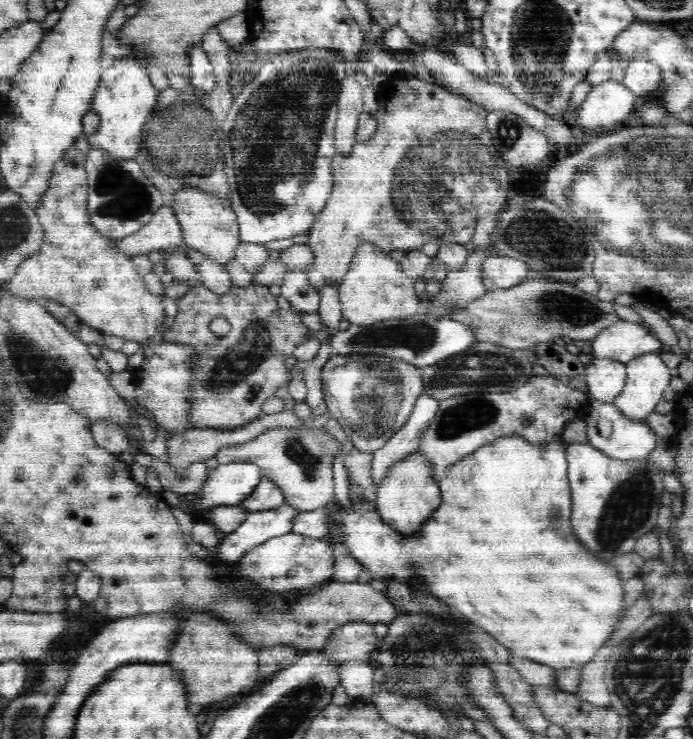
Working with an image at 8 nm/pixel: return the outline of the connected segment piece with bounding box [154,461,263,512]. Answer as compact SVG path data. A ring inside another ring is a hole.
M248 461L219 464L215 469L209 469L208 474L203 490L196 493L202 496L202 500L194 506L189 507L180 501L179 495L185 494L172 493L163 488L154 493L164 497L170 508L181 507L188 512L195 512L222 505L240 505L241 500L252 494L253 488L263 477L260 468Z

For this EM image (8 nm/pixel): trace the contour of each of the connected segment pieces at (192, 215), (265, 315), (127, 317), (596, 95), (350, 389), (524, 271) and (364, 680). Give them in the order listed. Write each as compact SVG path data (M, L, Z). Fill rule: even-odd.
M184 188L173 196L169 205L176 213L188 248L195 248L210 260L224 266L236 258L236 248L241 243L236 213L220 197L214 197L202 190Z
M252 283L252 284L251 284L251 285L250 285L250 286L247 286L247 287L239 287L239 286L236 286L236 285L233 285L233 286L232 286L232 287L230 287L230 288L229 288L229 290L228 290L228 292L226 292L226 294L224 294L224 295L220 295L220 294L218 294L218 293L217 293L217 292L214 292L214 291L213 291L213 290L210 290L210 289L209 289L209 288L208 288L208 287L205 287L205 286L204 286L204 285L199 285L199 286L196 286L196 288L191 288L191 289L189 289L189 290L188 290L188 292L186 292L186 296L184 296L184 297L183 297L183 298L182 298L182 299L180 299L180 300L179 300L179 301L178 301L178 308L180 308L180 312L178 312L178 316L176 316L176 322L174 322L174 326L172 326L172 330L170 330L170 332L166 332L166 334L164 334L164 340L166 340L166 342L170 342L170 343L174 343L174 344L184 344L184 345L190 345L190 346L192 346L192 347L194 347L194 349L196 349L196 351L198 351L198 354L194 354L194 356L192 356L192 357L194 357L194 359L198 359L198 364L196 364L196 366L194 366L194 368L191 368L191 358L190 358L190 360L188 360L188 367L190 367L190 369L192 369L192 382L190 382L190 387L192 387L192 390L190 390L190 391L192 391L192 404L190 404L190 405L192 405L192 410L190 410L190 416L188 416L188 421L190 421L190 423L192 423L192 425L194 425L194 428L198 428L198 429L202 429L202 428L204 428L204 429L220 429L220 430L228 430L228 429L231 429L231 428L232 428L232 427L237 427L237 426L242 426L242 425L247 425L247 424L248 424L248 423L249 423L249 422L252 422L252 421L254 421L254 420L255 420L255 418L256 418L256 410L261 410L261 408L262 408L262 404L264 404L264 402L266 402L266 400L268 400L268 398L270 398L270 396L272 396L272 395L274 395L274 394L275 394L275 392L276 392L276 390L278 390L278 388L284 388L284 386L288 386L288 382L290 382L290 380L291 380L291 379L292 379L292 376L291 376L291 375L290 375L290 373L291 373L291 370L290 370L290 369L288 369L288 367L286 367L286 358L288 358L288 357L289 357L289 356L292 356L292 352L294 352L294 350L296 350L296 347L297 347L297 346L300 346L300 344L302 344L302 342L304 342L304 340L306 340L306 339L307 339L307 337L308 337L308 336L310 336L310 334L311 334L311 333L312 333L312 331L311 331L311 330L310 330L310 329L309 329L309 328L308 328L308 327L307 327L307 326L306 326L306 325L305 325L305 324L304 324L304 323L303 323L303 322L302 322L302 319L301 319L301 318L300 318L300 317L299 317L299 315L298 315L298 314L296 314L296 312L288 312L288 311L286 311L286 310L283 310L283 309L282 309L282 308L281 308L281 307L280 307L280 306L279 306L279 305L278 305L278 302L277 302L277 298L275 298L275 297L273 297L273 296L272 296L272 294L270 294L270 292L269 292L269 291L268 291L268 287L266 287L266 286L260 286L260 285L259 285L259 284L256 284L256 283ZM214 318L226 318L226 320L228 320L228 322L229 322L229 323L230 323L230 332L228 332L228 334L223 334L223 335L222 335L222 336L216 336L216 334L214 334L214 332L212 332L212 329L210 329L210 322L212 322L212 320L214 320Z
M81 136L56 162L49 190L41 199L43 204L35 209L44 230L44 242L17 266L16 274L6 285L21 298L52 300L70 308L81 321L94 326L102 335L119 336L146 345L158 336L158 328L166 325L164 300L146 289L130 257L113 250L116 240L101 236L91 226L85 170L90 150L87 138Z
M605 79L590 89L585 101L580 105L573 125L584 132L612 129L615 123L620 123L637 108L638 102L635 98L637 97L623 83Z
M332 355L323 367L322 379L322 399L326 402L330 415L336 418L349 442L353 443L358 451L368 453L374 453L384 447L386 442L391 440L392 434L396 434L396 430L406 424L418 396L423 394L423 379L419 368L384 356Z
M489 256L482 261L481 269L481 279L488 291L519 285L528 276L530 267L509 256Z
M346 661L339 673L341 686L354 701L371 703L375 684L374 671L366 661Z

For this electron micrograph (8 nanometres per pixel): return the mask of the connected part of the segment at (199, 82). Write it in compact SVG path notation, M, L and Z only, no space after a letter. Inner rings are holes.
M198 42L189 48L187 60L189 86L211 93L216 86L216 62L212 62L212 54L208 54Z

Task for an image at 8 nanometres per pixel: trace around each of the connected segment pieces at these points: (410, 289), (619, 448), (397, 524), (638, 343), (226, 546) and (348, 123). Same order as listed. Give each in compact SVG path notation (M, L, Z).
M364 244L355 254L339 289L343 317L352 325L368 326L392 318L402 319L423 311L422 301L416 295L414 283L402 269L402 265L388 253Z
M590 398L590 408L585 418L588 444L608 457L618 460L646 459L659 446L658 436L646 421L634 421L621 416L616 405L598 402Z
M416 450L406 455L403 459L392 463L381 478L377 489L375 509L381 516L381 521L391 526L392 530L401 536L416 536L421 524L426 524L428 518L436 512L442 504L439 481L434 477L434 469L430 459Z
M614 322L600 331L589 343L588 349L596 358L610 358L627 363L643 354L663 352L667 348L662 339L648 332L644 324Z
M288 503L270 510L248 512L246 520L236 532L225 534L225 537L223 535L222 539L218 540L218 544L212 548L215 554L211 556L211 560L236 562L236 559L240 559L258 543L265 542L274 535L292 533L292 522L298 514L300 511Z
M352 76L346 77L341 82L338 98L338 114L334 130L335 149L348 157L356 139L356 128L363 109L363 88Z

